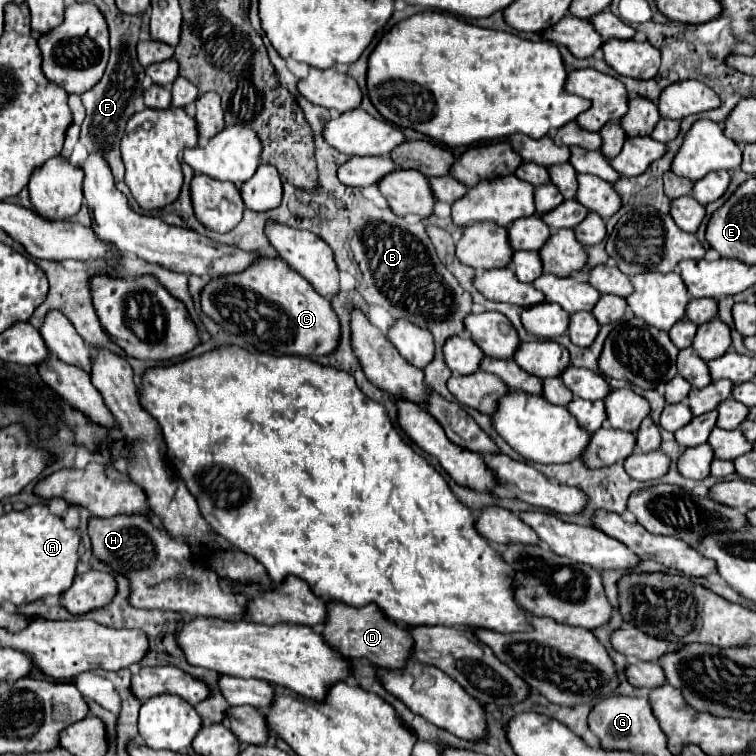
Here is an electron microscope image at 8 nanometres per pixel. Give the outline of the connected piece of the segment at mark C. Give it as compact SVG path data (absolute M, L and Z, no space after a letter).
M261 256L259 262L253 262L243 274L211 280L201 294L201 308L227 332L243 336L243 340L251 344L255 350L269 352L275 356L329 356L337 350L341 340L341 324L331 308L331 302L317 294L313 286L303 276L295 274L295 270L291 270L279 256Z

